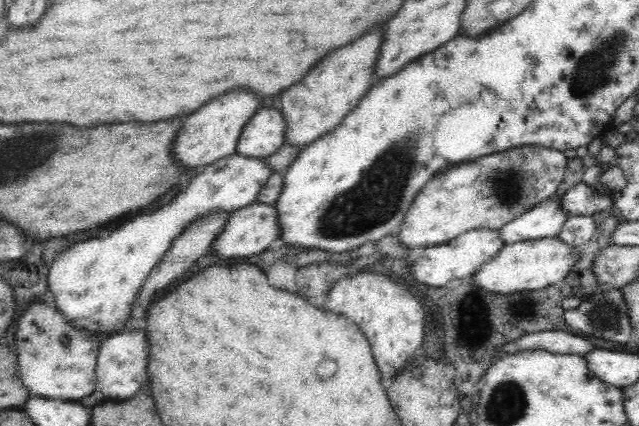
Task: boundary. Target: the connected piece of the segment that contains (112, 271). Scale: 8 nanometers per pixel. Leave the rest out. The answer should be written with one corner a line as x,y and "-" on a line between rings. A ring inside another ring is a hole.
236,153
196,171
186,187
171,199
172,203
154,213
134,217
104,239
94,237
82,241
53,260
47,277
51,302
78,329
107,335
123,331
138,289
173,241
190,224
212,212
232,213
250,205
271,173
264,159
238,156

